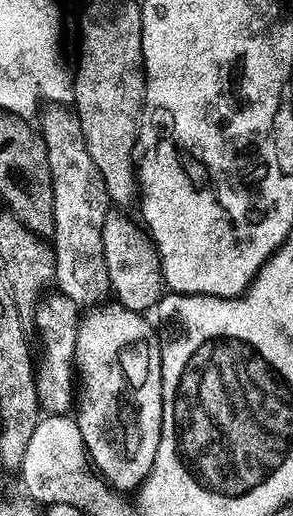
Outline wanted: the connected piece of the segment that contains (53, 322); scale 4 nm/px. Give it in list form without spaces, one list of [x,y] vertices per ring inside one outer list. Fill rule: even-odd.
[[[47,294],[38,303],[32,315],[34,327],[38,330],[38,343],[42,346],[42,356],[39,354],[36,359],[34,381],[39,408],[52,415],[65,415],[71,410],[76,399],[74,350],[76,349],[76,333],[80,322],[80,307],[66,295],[53,294]]]

